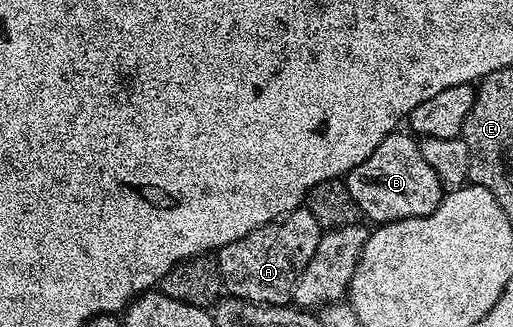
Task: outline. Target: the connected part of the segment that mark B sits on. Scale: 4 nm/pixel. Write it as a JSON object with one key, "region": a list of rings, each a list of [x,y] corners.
{"region":[[[400,132],[388,133],[386,139],[382,139],[374,151],[370,151],[367,159],[346,175],[350,199],[354,199],[361,214],[365,218],[368,216],[367,220],[372,223],[430,215],[446,192],[444,182],[434,175],[434,167],[422,159],[417,138]]]}

